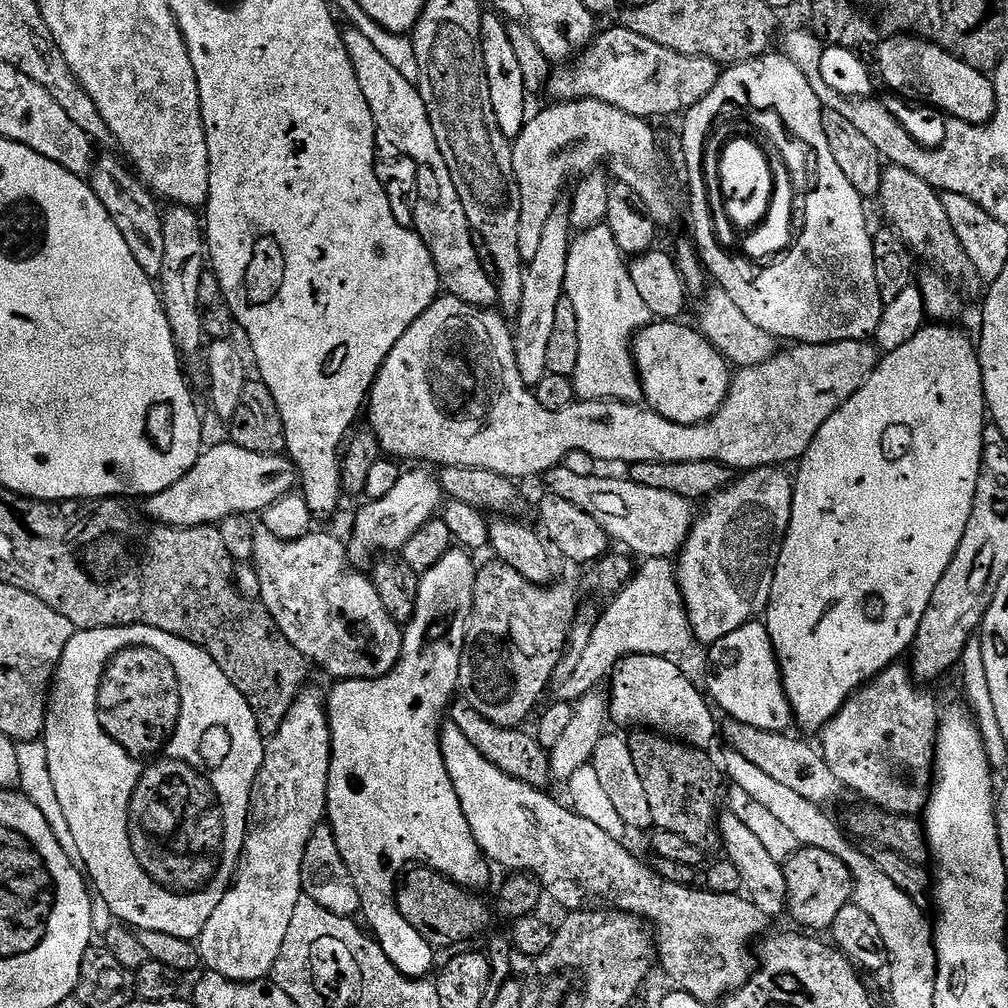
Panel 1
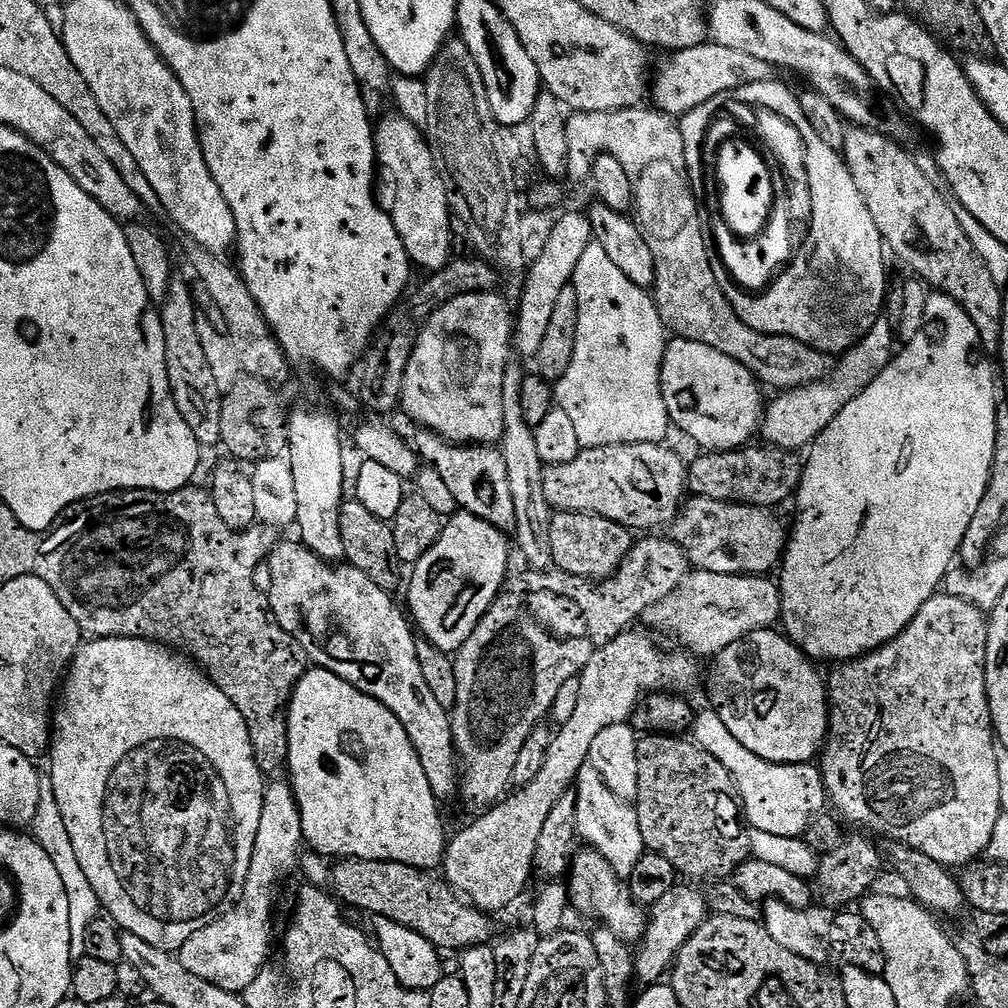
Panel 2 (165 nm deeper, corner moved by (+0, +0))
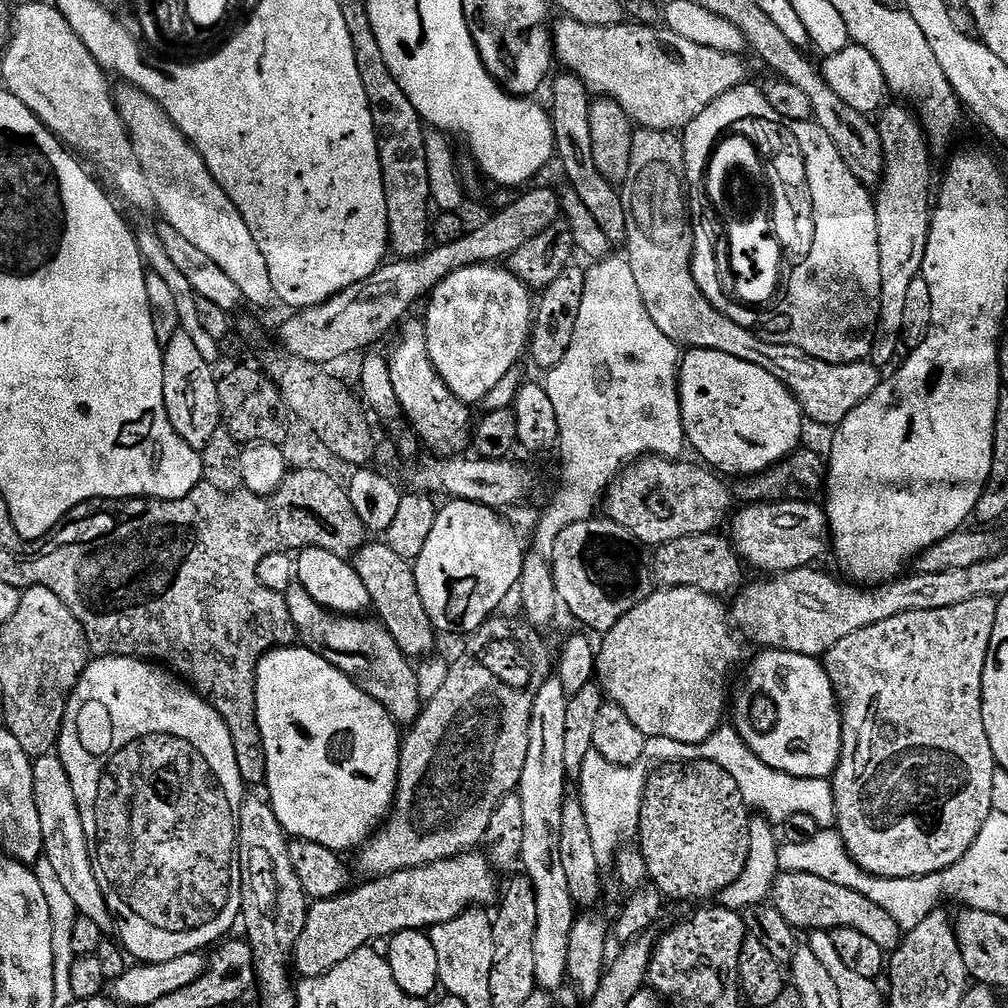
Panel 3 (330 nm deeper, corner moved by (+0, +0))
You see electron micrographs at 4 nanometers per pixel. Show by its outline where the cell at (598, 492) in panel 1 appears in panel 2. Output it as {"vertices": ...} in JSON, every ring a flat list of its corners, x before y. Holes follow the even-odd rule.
{"vertices":[[692,496,676,514,670,525,670,539,686,554,693,569,731,576,762,576,772,571,783,561,784,549,788,546,789,529,778,517,766,508,752,508,748,504,714,502,714,498]]}

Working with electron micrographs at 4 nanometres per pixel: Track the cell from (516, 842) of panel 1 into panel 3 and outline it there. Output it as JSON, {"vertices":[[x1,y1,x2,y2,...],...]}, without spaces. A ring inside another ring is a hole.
{"vertices":[[303,586,289,588,286,599,288,599,286,607,290,610,290,618,296,627,299,643,303,647,322,658,326,658,326,662,330,662,330,666,338,666,338,670,342,670,342,674,346,674,363,692,370,694,370,698,378,701,384,707,384,711,390,713,397,725,411,726,415,724,416,719,420,717,422,707,416,668,413,661,404,656,402,650,398,650,398,642,394,642,394,638,384,629,384,625,380,623,379,619,364,620,368,618,357,618,356,616,332,612,329,608,324,608,316,602]]}

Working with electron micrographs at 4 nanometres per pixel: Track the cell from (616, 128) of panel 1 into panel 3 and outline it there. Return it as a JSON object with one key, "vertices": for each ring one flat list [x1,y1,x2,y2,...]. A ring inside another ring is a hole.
{"vertices":[[637,127,632,134,632,157,630,158,630,185,636,196,644,196,644,244,636,244,632,248,632,256,627,257,628,265,634,270,634,282,638,282,638,294,642,294,642,302,646,306,646,314,654,318,654,326,666,334,681,349,701,348,702,350,718,350,722,354,730,354,734,358,742,358,742,362,754,362,754,366,762,366,762,370,774,374,798,398,804,407,804,415,816,424,835,426,842,423,874,390,882,379,881,369,871,362,859,364,831,364,818,358,810,358,802,350,785,344,769,344,763,337,748,331,727,315,724,310,715,308,707,300,705,289,698,286,697,273,692,272,692,224,688,221,688,204,680,200,680,187,686,181,684,167,684,142,675,132,659,132,649,128]]}

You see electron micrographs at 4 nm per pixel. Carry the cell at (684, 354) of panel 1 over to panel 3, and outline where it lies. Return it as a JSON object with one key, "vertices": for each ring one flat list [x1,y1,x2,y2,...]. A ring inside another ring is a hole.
{"vertices":[[689,348,680,362,678,383,687,443,717,473,729,472,732,478,753,476,801,447,806,425,804,407,782,381,762,366,718,350]]}

